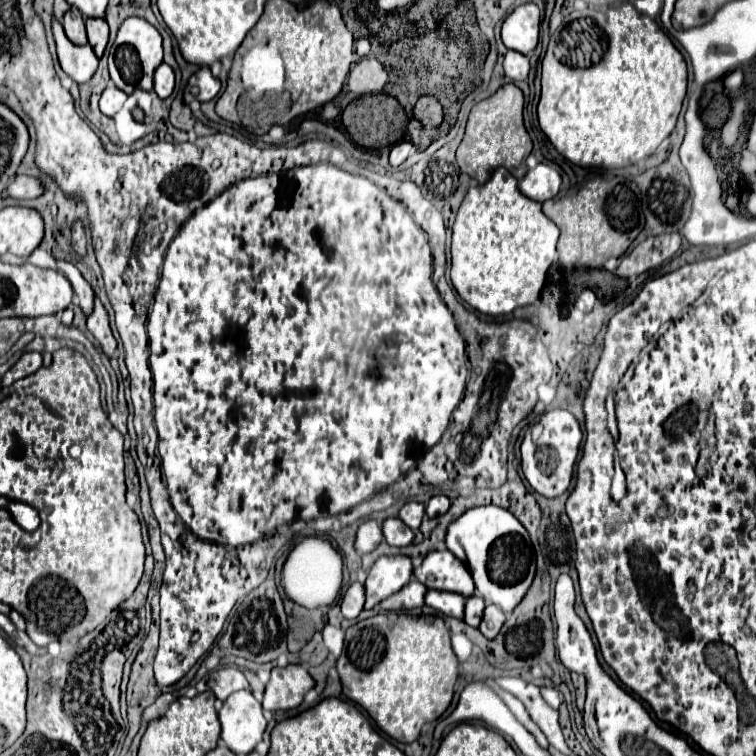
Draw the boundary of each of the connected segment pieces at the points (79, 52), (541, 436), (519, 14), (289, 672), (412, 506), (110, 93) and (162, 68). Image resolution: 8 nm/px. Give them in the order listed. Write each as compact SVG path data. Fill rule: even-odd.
M53 19L53 35L55 35L55 43L57 43L57 55L59 55L59 63L61 69L79 85L87 83L99 65L97 55L91 51L89 45L75 45L67 39L61 23L57 23Z
M553 409L541 415L539 423L525 433L525 439L521 443L521 467L529 485L545 497L563 495L571 485L581 441L583 441L581 425L569 411Z
M535 3L519 5L505 21L501 29L501 39L507 49L529 55L539 41L541 13Z
M287 665L287 667L273 667L271 679L265 687L263 709L277 711L277 709L295 709L303 701L305 693L315 685L313 677L301 665Z
M411 501L411 503L405 503L403 509L399 511L399 519L401 519L407 527L411 527L413 531L419 529L423 517L425 517L425 505L423 505L423 503Z
M109 83L107 89L105 89L103 95L101 95L99 107L101 107L101 111L103 111L107 117L115 117L115 115L121 111L125 99L127 99L127 95L125 95L123 91L119 91L113 83Z
M161 63L155 71L155 93L161 99L167 99L175 87L175 73L167 63Z

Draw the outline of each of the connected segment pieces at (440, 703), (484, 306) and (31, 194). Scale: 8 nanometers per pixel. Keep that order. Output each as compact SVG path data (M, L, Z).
M379 613L347 629L337 671L343 693L361 705L381 731L395 741L413 743L421 727L439 719L449 707L457 681L457 657L449 643L449 629L441 617Z
M499 167L485 185L475 185L469 189L451 229L451 281L465 303L469 303L479 313L495 317L511 313L517 307L531 305L539 299L547 271L557 259L555 243L559 237L559 229L551 219L545 217L545 213L541 211L541 203L535 203L529 197L521 195L517 179L507 169Z
M17 175L7 187L7 195L11 199L35 199L41 193L43 193L41 183L27 175Z

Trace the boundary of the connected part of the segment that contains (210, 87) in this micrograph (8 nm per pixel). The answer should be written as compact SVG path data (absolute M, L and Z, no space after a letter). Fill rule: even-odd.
M201 67L195 75L192 75L187 83L184 91L183 100L186 104L190 104L193 100L199 99L201 103L203 101L211 101L221 89L221 81L211 73L209 67ZM192 87L199 89L199 94L193 96L190 93Z

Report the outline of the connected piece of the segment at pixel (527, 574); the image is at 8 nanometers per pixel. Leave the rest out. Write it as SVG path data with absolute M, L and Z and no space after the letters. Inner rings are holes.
M497 505L473 507L449 525L445 543L447 549L465 563L473 575L477 593L487 603L509 613L523 601L535 579L535 553L527 529L511 511Z

